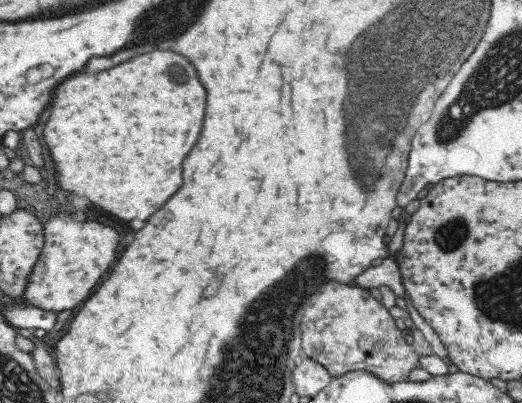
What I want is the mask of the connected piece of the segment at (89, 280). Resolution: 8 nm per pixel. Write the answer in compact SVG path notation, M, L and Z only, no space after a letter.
M52 212L44 221L44 248L28 276L28 284L18 303L48 310L73 309L86 300L100 284L102 276L114 266L120 246L120 232L94 218L78 221L72 213Z

